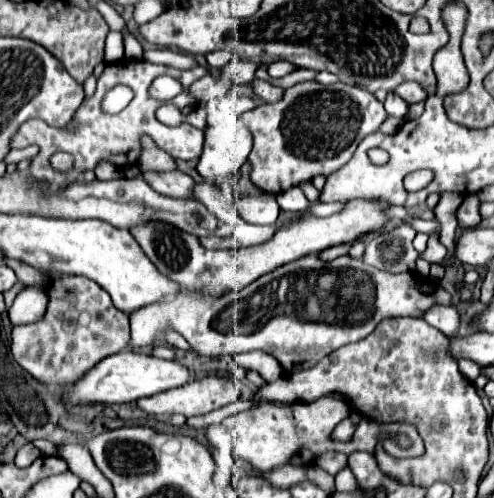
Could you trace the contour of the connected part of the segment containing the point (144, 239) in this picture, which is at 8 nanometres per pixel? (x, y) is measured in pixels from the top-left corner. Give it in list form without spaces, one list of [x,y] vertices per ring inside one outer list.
[[[348,201],[346,209],[332,217],[304,217],[294,221],[288,227],[282,227],[268,243],[256,245],[256,247],[240,247],[230,251],[210,251],[204,249],[200,239],[180,231],[178,227],[164,223],[164,221],[146,221],[136,227],[130,227],[128,231],[136,239],[136,243],[142,247],[146,257],[156,265],[156,269],[166,275],[168,279],[182,285],[184,291],[200,291],[206,289],[210,295],[220,297],[224,291],[238,291],[240,287],[246,287],[260,275],[290,263],[292,259],[298,259],[302,255],[320,253],[326,247],[346,243],[356,239],[360,233],[366,233],[370,229],[378,229],[384,223],[388,223],[388,217],[384,215],[386,203],[382,201]]]

